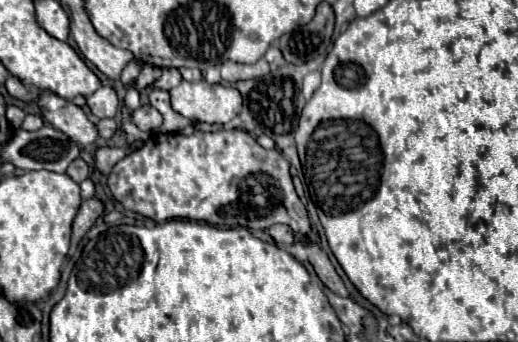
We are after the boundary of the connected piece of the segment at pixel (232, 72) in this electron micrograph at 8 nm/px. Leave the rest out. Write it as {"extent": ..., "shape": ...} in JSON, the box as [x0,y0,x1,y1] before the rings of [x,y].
{"extent":[222,57,270,83],"shape":[[[264,57],[250,65],[242,65],[242,63],[234,63],[234,61],[226,61],[222,65],[222,79],[228,83],[240,81],[240,79],[256,79],[256,77],[262,77],[268,73],[270,73],[270,67]]]}

